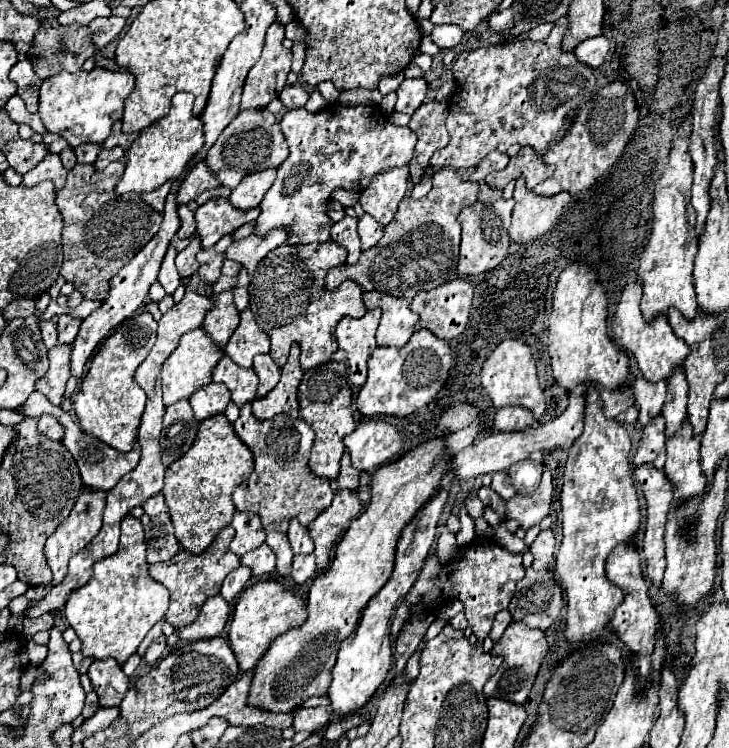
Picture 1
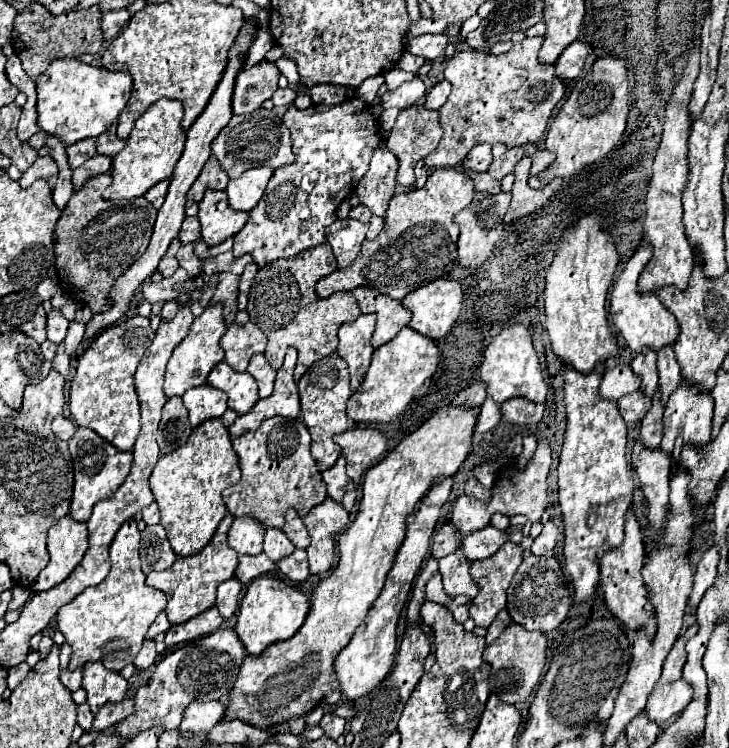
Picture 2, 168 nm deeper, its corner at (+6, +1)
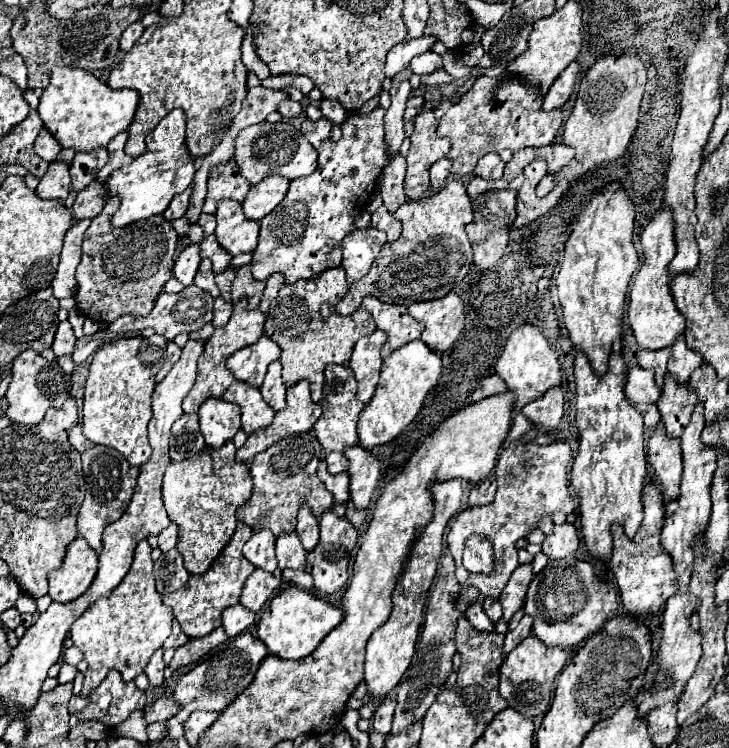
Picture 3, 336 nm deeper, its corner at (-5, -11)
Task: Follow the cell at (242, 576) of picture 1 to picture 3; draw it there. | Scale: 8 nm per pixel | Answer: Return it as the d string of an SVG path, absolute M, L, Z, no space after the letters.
M236 604L232 608L226 608L222 612L222 626L224 626L224 632L228 632L230 638L242 634L244 630L248 630L248 626L254 622L256 614L254 612L248 612L244 606Z

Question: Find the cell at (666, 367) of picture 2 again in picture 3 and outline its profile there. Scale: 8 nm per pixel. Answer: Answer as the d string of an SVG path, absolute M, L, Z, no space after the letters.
M680 334L676 338L676 342L672 344L672 354L668 360L668 372L672 372L680 382L688 382L690 374L700 366L700 362L704 362L704 358L690 350L684 342L684 336Z

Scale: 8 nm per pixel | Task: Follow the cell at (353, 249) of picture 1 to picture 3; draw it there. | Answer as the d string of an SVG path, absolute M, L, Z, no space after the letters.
M376 228L354 230L352 236L348 236L344 240L342 268L346 270L348 284L352 284L368 274L372 262L376 260L378 252L382 250L384 244L386 244L386 234Z

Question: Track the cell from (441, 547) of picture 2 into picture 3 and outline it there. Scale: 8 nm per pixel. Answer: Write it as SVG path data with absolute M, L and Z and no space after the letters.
M446 554L442 558L440 576L436 580L434 592L432 592L430 602L428 602L428 608L426 608L426 618L424 618L420 642L418 642L418 648L416 648L416 656L414 656L408 672L404 674L404 680L398 684L398 690L396 690L398 706L396 706L394 724L392 724L392 730L394 732L402 732L404 728L408 728L410 724L414 724L416 720L422 720L424 714L428 712L428 708L432 706L432 702L436 700L438 690L442 690L446 678L452 672L452 658L456 654L454 636L456 636L458 618L466 612L466 608L474 600L478 600L478 596L480 596L478 588L462 586L456 580L456 576L454 576L454 560L452 560L450 554Z

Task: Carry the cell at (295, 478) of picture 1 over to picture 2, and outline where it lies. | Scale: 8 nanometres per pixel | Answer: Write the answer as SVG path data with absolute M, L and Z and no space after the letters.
M273 416L257 430L245 432L231 442L243 472L241 480L223 492L223 502L233 516L251 516L259 520L263 528L283 528L289 508L295 508L303 518L315 504L327 498L319 466L309 452L309 430L301 420Z

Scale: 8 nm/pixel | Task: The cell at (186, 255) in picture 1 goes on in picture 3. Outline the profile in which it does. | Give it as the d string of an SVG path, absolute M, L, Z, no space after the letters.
M204 258L204 260L202 260L202 264L200 264L200 270L198 270L196 278L194 278L194 284L196 284L198 288L202 288L202 290L210 292L210 296L212 296L212 298L218 298L218 296L220 296L220 290L218 290L218 286L214 284L212 262L210 262L208 258Z

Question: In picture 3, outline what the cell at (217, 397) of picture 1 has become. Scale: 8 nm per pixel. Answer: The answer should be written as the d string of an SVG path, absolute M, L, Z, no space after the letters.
M220 398L206 400L198 416L202 436L212 448L222 448L240 430L240 408Z

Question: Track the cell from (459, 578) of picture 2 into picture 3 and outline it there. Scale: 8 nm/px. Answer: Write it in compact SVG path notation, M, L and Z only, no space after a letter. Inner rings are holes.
M514 440L510 446L500 454L498 466L496 466L496 478L498 478L498 492L494 502L488 506L468 506L466 510L458 512L458 516L452 520L446 544L448 550L456 562L456 578L460 584L474 586L480 590L484 598L498 598L502 588L506 586L510 574L516 570L516 542L528 534L528 530L536 528L538 520L542 516L552 516L554 512L572 514L574 512L574 500L570 496L570 470L572 470L572 450L566 442L556 442L550 446L540 446L536 442L522 442ZM472 534L488 536L488 540L494 542L496 550L496 568L488 576L470 574L462 566L462 550L464 540Z

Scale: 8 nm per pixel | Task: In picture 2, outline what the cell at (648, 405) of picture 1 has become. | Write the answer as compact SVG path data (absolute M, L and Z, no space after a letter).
M643 348L641 354L637 354L631 362L631 370L641 378L641 392L647 398L653 398L659 388L659 376L657 376L657 364L655 364L655 352L649 348Z

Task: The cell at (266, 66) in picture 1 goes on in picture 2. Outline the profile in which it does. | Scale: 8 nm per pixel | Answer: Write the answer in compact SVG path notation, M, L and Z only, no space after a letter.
M261 60L249 70L237 76L233 92L233 114L251 114L277 90L277 80L281 72L275 62Z

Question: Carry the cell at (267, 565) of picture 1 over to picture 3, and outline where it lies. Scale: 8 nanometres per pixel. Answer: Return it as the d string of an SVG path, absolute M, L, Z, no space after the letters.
M254 570L250 578L246 580L240 596L240 604L252 612L260 612L266 604L266 600L274 594L274 590L280 588L280 580L274 574L268 574L264 570Z

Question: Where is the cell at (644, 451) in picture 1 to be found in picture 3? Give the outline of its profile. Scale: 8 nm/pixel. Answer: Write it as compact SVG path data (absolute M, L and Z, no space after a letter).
M670 372L664 374L664 386L662 386L662 396L658 400L658 410L672 438L678 438L682 434L696 406L696 400L698 396L688 384L680 384Z

